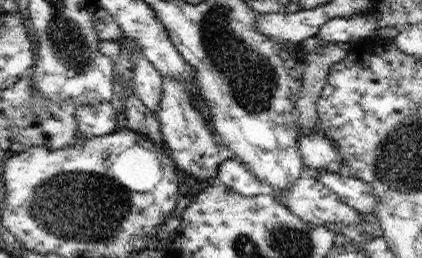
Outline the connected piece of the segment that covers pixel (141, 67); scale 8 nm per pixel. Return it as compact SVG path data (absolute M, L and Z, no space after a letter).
M140 50L131 53L131 60L133 61L133 71L131 71L133 73L133 91L142 100L142 103L156 114L163 92L163 77Z

